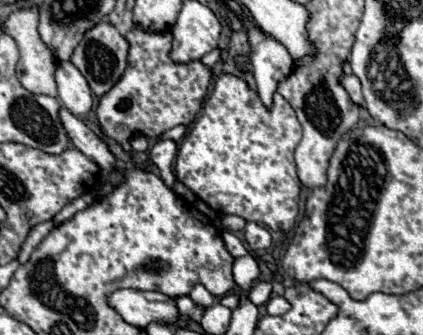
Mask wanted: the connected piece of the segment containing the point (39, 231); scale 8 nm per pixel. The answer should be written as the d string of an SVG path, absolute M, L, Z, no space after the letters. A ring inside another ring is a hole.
M48 220L48 222L44 222L44 224L36 224L36 226L28 232L28 238L26 238L26 242L22 244L22 250L20 250L20 256L18 256L20 264L24 264L24 262L30 258L32 250L40 244L40 240L42 240L52 228L54 228L54 222Z

